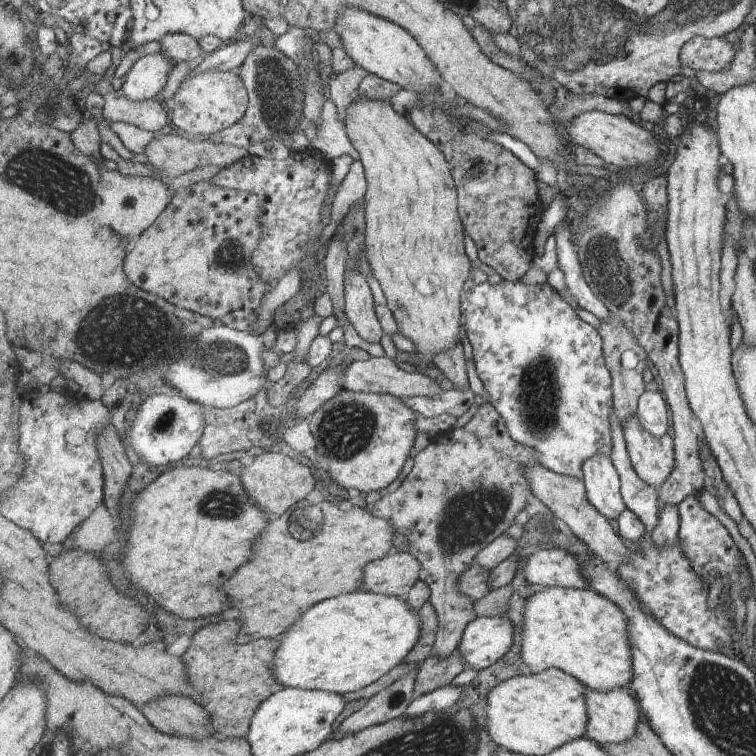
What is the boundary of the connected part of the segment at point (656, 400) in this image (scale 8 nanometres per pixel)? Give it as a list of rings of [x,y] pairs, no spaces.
[[[658,390],[645,391],[639,399],[639,420],[645,430],[649,430],[653,436],[665,436],[669,432],[669,407],[666,396]]]

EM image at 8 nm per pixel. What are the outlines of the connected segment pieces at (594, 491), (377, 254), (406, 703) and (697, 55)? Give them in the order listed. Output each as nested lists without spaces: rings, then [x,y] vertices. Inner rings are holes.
[[[599,452],[583,462],[583,480],[591,504],[603,516],[616,523],[628,508],[622,495],[621,478],[612,456]]]
[[[353,95],[346,109],[345,127],[352,146],[359,152],[366,170],[365,255],[372,274],[382,288],[401,334],[409,338],[416,352],[434,360],[434,355],[459,346],[465,282],[471,276],[471,260],[465,252],[465,231],[457,204],[457,188],[444,152],[431,142],[407,114],[399,114],[392,100]]]
[[[411,672],[379,691],[359,712],[346,718],[336,732],[348,737],[404,715],[415,700],[415,678],[417,672]]]
[[[729,32],[727,36],[735,35],[734,41],[722,37],[707,38],[696,36],[682,48],[680,55],[683,68],[691,70],[723,70],[727,64],[734,60],[735,48],[741,40],[742,32]]]

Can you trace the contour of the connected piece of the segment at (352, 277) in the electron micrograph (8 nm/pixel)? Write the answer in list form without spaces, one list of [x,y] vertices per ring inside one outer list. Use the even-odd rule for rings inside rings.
[[[359,269],[346,270],[345,302],[349,322],[360,337],[369,342],[381,342],[385,330],[377,316],[371,288]]]

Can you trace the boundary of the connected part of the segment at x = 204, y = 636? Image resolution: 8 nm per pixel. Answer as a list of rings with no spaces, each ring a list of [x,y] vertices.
[[[225,620],[205,626],[193,636],[189,650],[183,656],[187,664],[189,682],[193,684],[192,698],[211,716],[217,735],[224,738],[247,738],[251,720],[261,704],[286,687],[273,676],[273,660],[277,656],[281,638],[239,641],[243,620]]]

